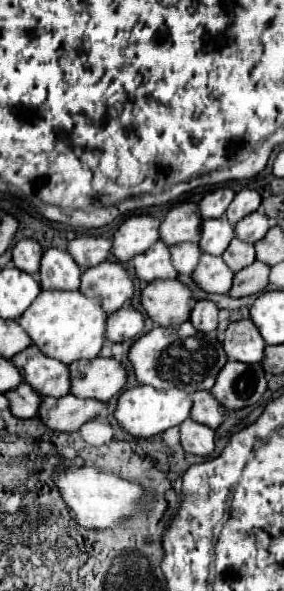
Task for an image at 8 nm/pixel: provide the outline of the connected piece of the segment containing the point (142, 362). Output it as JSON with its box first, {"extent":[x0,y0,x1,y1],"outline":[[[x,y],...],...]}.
{"extent":[128,321,228,393],"outline":[[[186,321],[180,327],[154,327],[146,335],[142,335],[134,345],[130,347],[128,353],[136,379],[142,385],[152,385],[154,389],[184,389],[188,393],[200,391],[200,389],[212,389],[218,373],[222,367],[228,363],[226,351],[222,343],[216,337],[216,331],[212,333],[202,333],[194,329],[190,321]]]}

